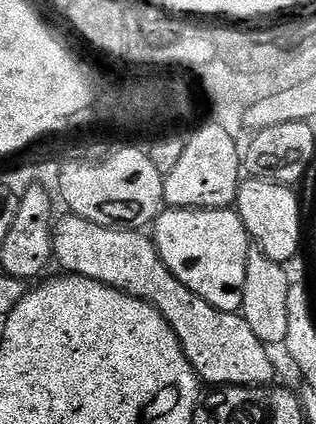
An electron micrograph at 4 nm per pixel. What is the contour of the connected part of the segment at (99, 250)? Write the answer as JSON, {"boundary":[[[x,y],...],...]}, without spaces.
{"boundary":[[[66,213],[64,217],[62,222],[60,219],[56,223],[53,232],[53,256],[56,265],[61,265],[65,269],[62,271],[70,275],[102,282],[127,296],[138,298],[154,306],[167,320],[167,324],[171,324],[191,368],[202,383],[210,382],[210,387],[224,388],[226,386],[267,386],[274,381],[273,358],[269,355],[272,354],[270,347],[261,342],[259,336],[255,336],[255,332],[251,332],[247,320],[242,318],[240,313],[223,312],[207,304],[207,300],[195,296],[191,288],[183,285],[171,272],[171,268],[163,264],[157,245],[148,233],[137,228],[95,224],[91,220],[83,220],[78,214]]]}

